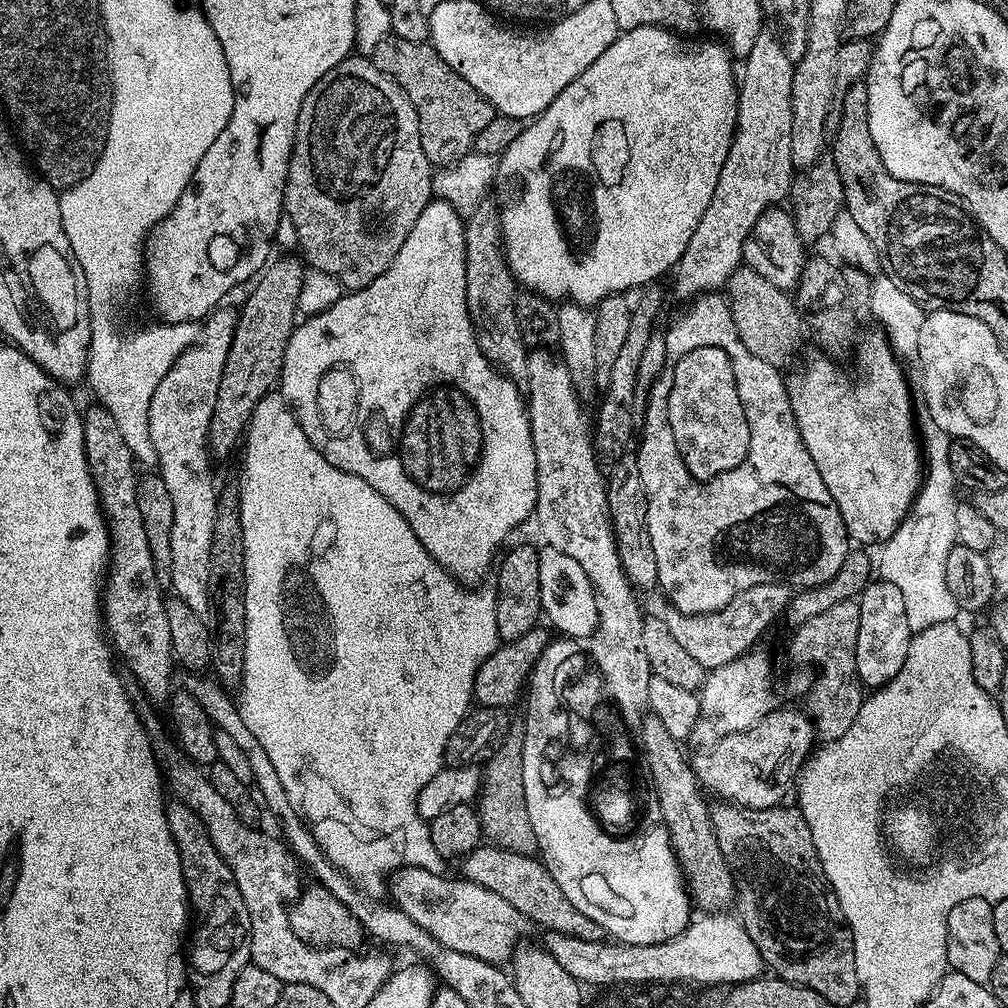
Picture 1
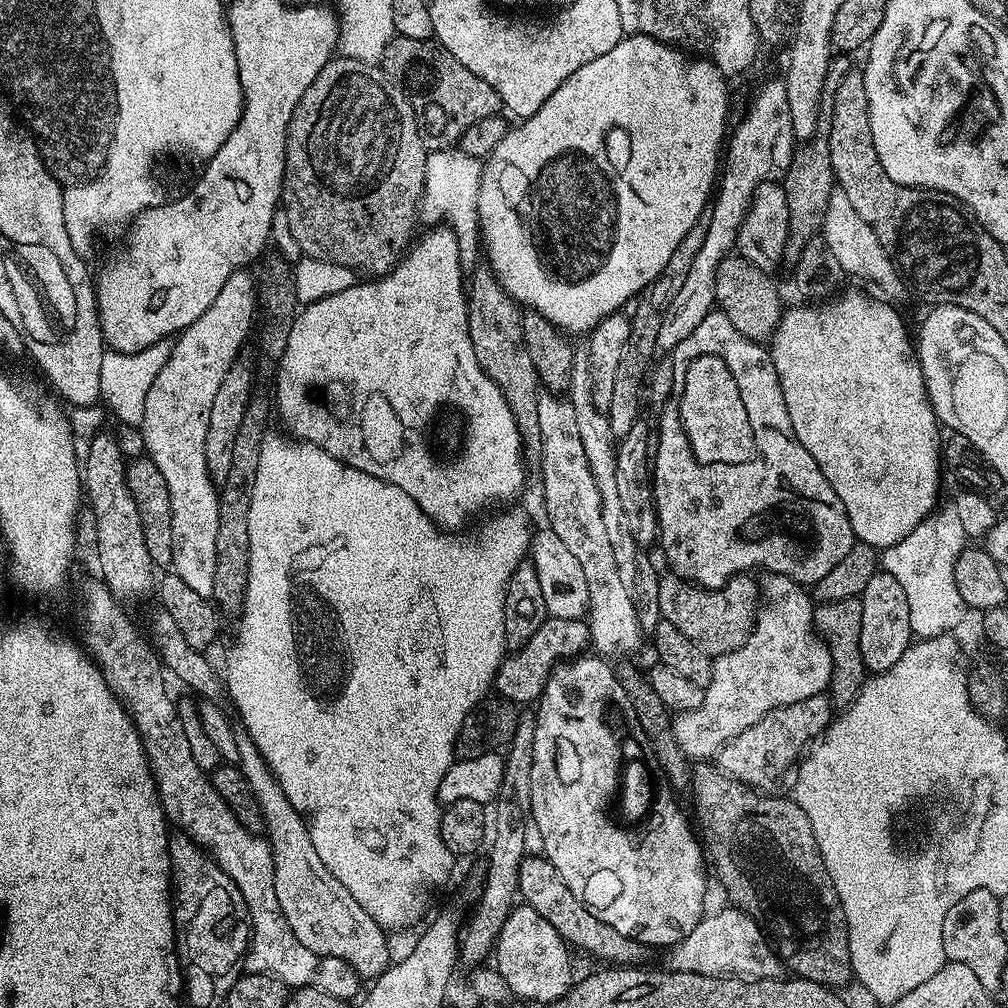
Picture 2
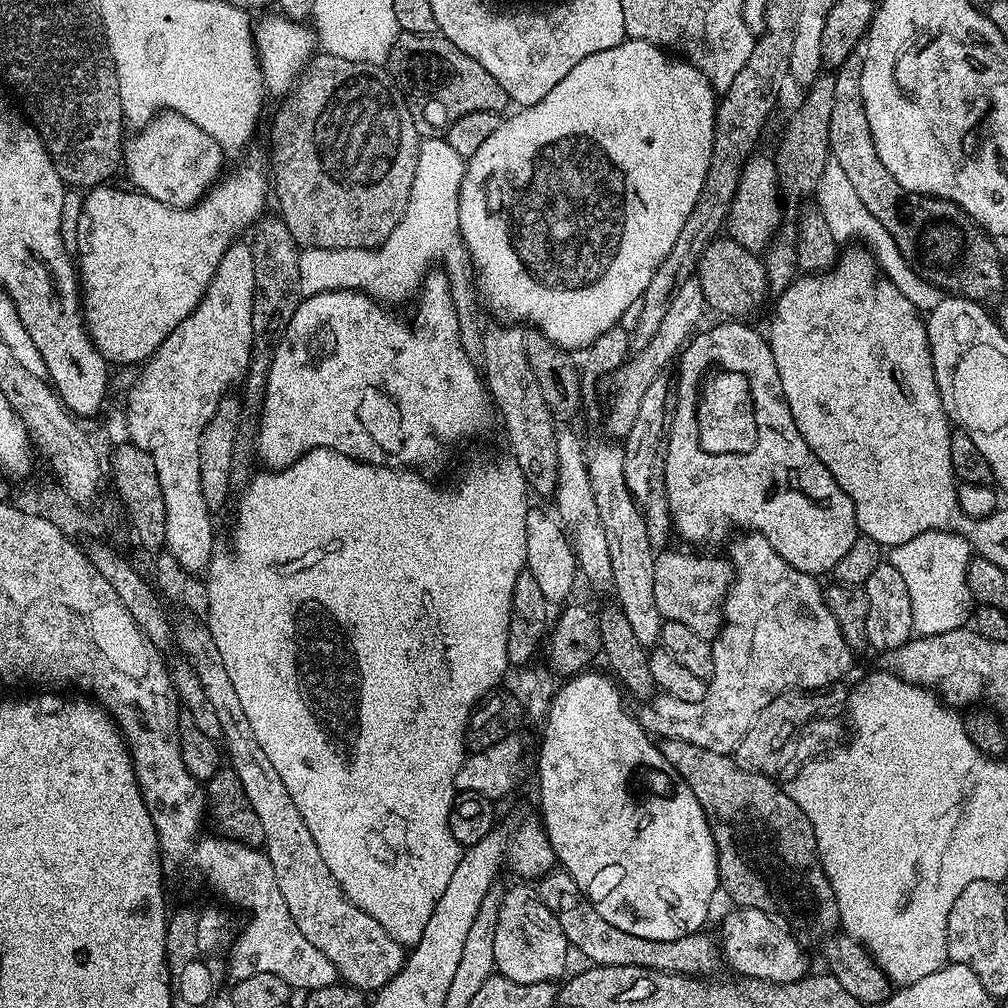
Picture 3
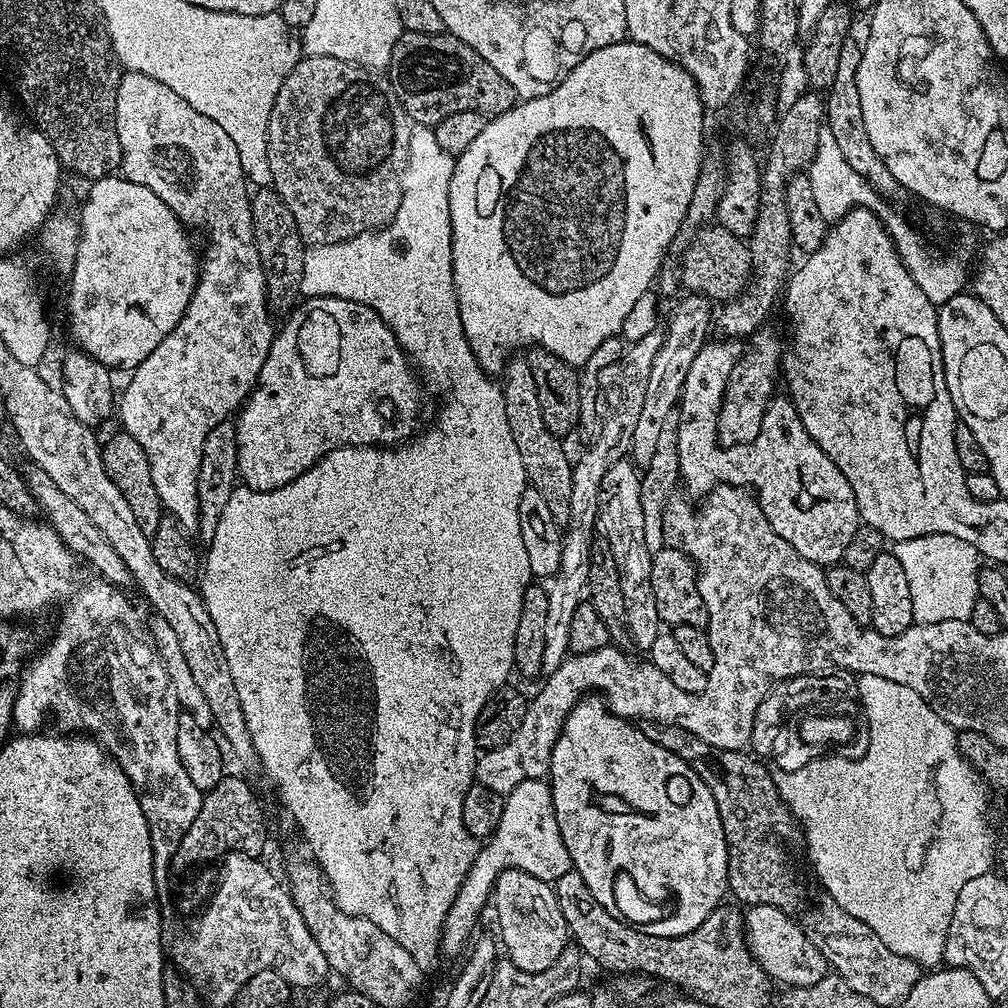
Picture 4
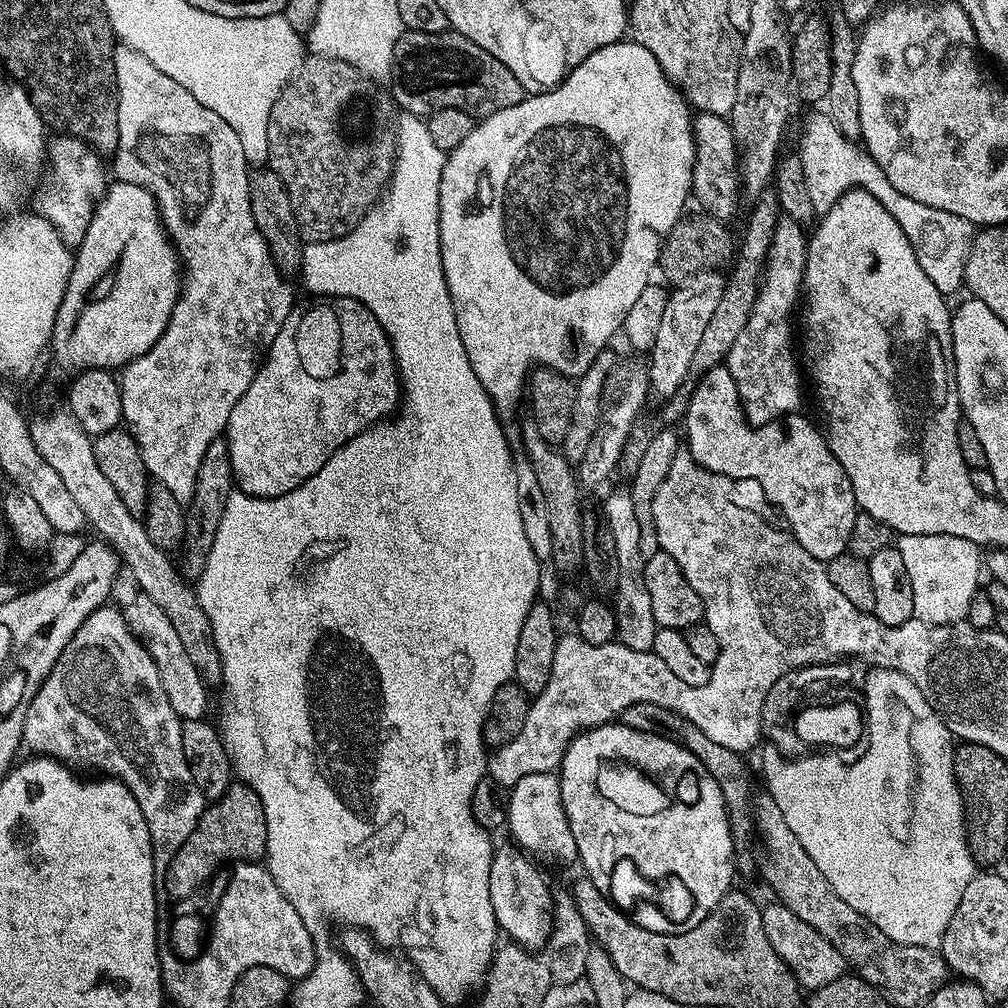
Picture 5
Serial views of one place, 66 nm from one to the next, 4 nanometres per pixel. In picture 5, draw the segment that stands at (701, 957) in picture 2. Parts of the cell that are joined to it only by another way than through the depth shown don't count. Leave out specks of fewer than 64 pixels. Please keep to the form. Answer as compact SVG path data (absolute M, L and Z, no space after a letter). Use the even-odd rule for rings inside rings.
M779 902L771 903L764 904L762 908L766 937L769 938L770 946L780 956L782 963L791 970L801 989L815 990L845 975L844 956L826 937L796 917L786 905Z

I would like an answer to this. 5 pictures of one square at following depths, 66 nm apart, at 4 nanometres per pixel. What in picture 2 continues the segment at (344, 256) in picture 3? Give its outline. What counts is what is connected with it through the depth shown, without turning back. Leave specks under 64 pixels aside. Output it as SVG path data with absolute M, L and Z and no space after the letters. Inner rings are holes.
M440 146L429 151L424 179L424 196L420 199L419 215L432 222L440 222L445 216L447 227L458 238L460 265L465 274L477 267L476 248L481 245L480 215L478 214L478 190L482 178L483 163L478 158L460 151L456 146Z

